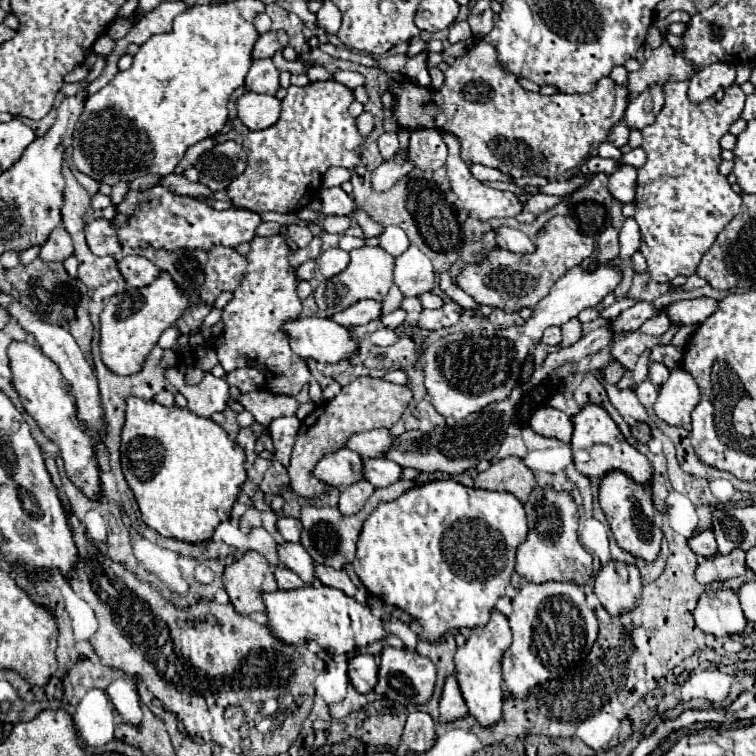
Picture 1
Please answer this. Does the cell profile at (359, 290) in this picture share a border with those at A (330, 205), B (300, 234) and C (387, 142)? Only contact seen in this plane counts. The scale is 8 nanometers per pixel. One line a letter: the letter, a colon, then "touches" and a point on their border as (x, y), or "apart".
A: apart
B: apart
C: apart

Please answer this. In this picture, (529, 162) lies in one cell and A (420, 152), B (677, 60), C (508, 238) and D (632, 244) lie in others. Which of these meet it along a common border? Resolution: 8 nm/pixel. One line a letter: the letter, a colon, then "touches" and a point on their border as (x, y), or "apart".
A: touches (427, 127)
B: touches (628, 91)
C: apart
D: apart

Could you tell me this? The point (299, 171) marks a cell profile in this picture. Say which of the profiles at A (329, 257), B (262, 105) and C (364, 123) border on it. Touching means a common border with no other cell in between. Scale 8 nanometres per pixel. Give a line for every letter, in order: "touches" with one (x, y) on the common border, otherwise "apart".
A: apart
B: touches (272, 124)
C: touches (357, 129)

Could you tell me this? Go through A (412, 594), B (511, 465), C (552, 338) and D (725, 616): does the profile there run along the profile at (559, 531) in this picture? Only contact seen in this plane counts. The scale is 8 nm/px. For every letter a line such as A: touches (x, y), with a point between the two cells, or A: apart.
A: touches (525, 537)
B: touches (529, 493)
C: apart
D: apart

